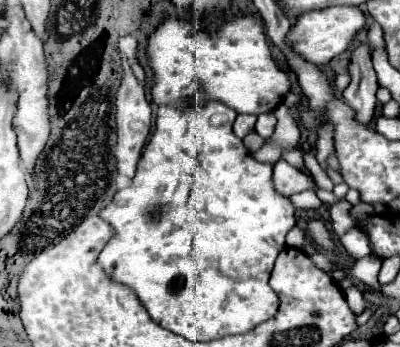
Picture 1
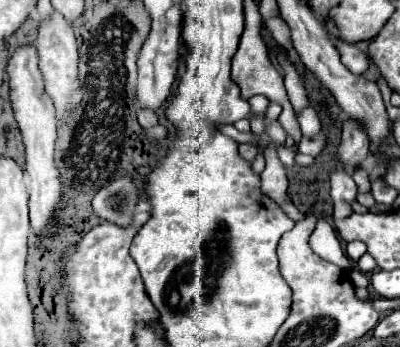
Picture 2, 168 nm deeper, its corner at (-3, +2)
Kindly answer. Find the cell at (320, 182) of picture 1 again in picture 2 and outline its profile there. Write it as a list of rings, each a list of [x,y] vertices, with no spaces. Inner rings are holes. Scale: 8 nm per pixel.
[[[308,104],[297,117],[301,133],[305,136],[314,136],[321,129],[321,121],[315,108]]]

